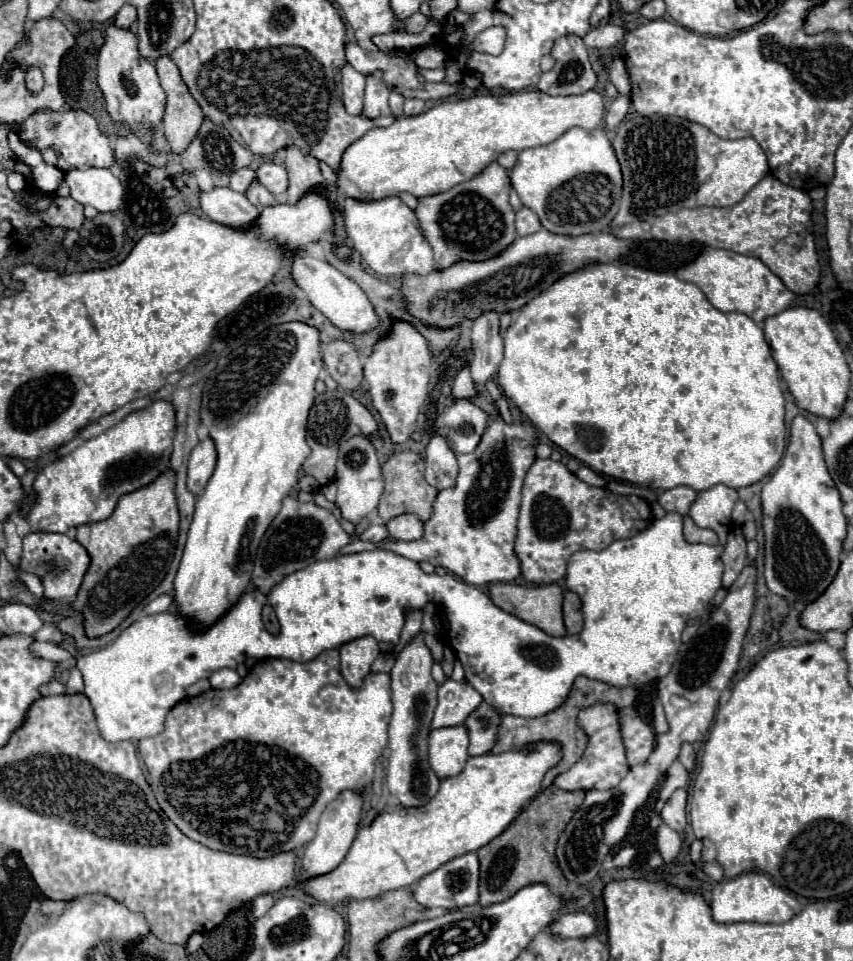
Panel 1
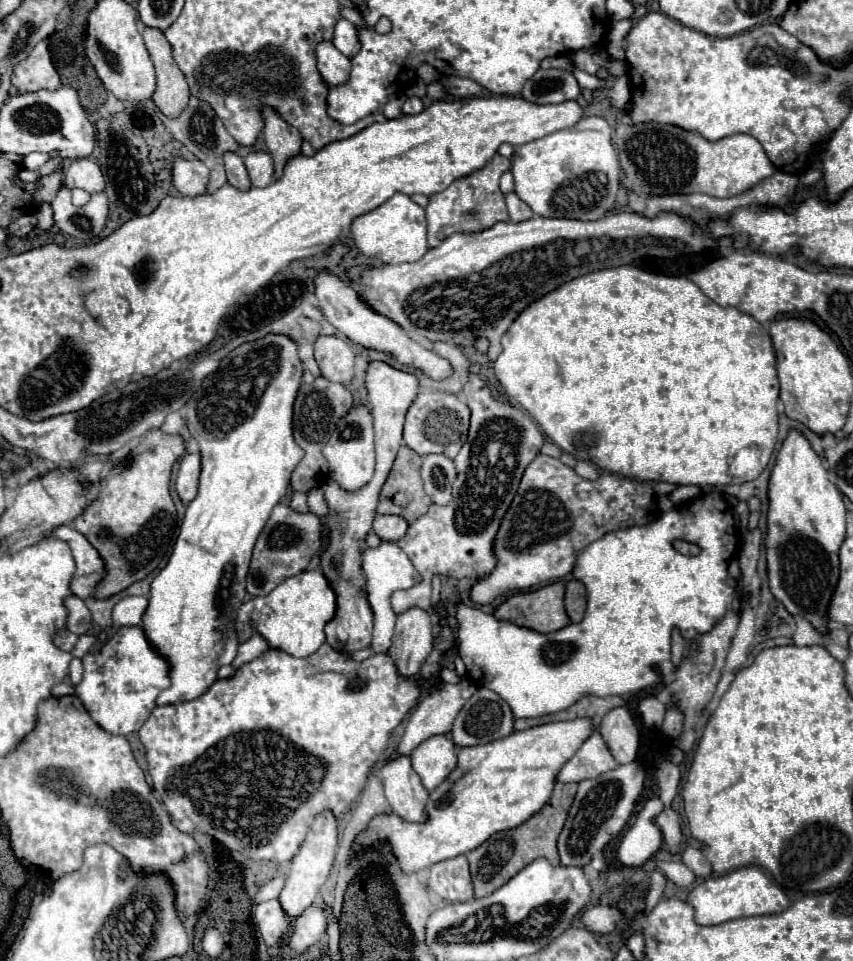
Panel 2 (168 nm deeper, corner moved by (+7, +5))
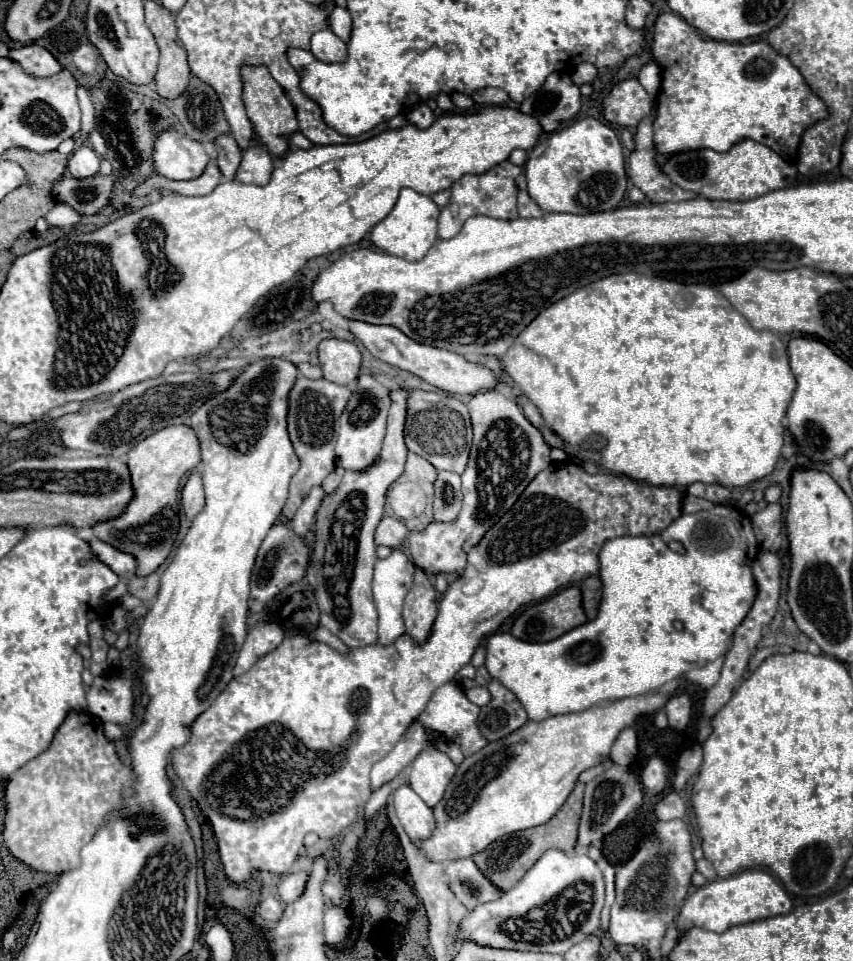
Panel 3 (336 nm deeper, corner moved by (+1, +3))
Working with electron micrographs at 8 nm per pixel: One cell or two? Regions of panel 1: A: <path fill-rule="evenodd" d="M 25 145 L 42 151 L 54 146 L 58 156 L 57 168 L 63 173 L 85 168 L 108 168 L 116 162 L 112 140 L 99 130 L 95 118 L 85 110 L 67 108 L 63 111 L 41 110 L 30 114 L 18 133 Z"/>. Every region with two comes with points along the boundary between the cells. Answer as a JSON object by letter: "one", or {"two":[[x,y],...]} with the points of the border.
{"A":"one"}

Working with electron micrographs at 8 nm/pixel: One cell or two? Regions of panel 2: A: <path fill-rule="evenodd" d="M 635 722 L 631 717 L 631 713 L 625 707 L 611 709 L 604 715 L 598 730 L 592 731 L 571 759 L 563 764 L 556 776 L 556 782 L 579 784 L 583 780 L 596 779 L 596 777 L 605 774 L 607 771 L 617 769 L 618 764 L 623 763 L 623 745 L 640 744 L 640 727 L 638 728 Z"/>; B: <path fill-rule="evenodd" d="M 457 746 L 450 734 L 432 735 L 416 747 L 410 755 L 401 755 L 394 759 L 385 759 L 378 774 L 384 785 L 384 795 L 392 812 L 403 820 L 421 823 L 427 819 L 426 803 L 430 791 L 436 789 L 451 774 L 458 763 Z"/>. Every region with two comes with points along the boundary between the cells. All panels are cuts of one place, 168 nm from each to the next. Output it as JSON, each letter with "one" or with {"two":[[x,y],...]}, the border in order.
{"A":{"two":[[597,730],[608,747],[618,763]]},"B":{"two":[[410,755],[412,769],[429,792]]}}

